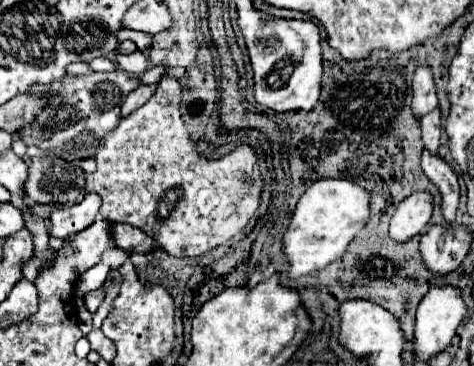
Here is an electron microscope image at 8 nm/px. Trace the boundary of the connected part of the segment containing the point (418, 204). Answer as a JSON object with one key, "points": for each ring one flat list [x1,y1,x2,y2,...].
{"points":[[425,191,411,193,397,205,397,209,391,217,389,235,397,243,403,243,403,241,415,237,417,233,421,233,425,229,425,225,431,219,431,213,433,213,433,197]]}

